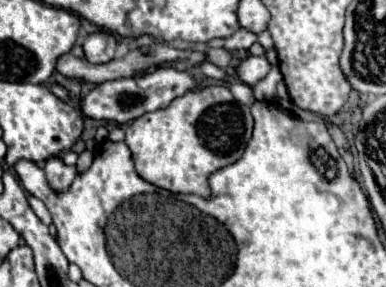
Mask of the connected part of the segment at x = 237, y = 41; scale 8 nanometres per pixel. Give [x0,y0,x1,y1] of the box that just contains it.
[222,27,258,51]

